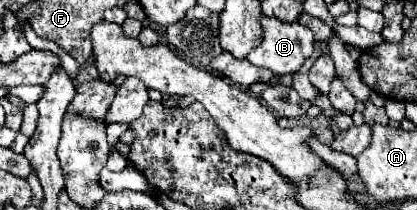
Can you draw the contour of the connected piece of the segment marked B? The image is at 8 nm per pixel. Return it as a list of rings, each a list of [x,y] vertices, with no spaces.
[[[261,16],[261,26],[263,26],[263,42],[251,50],[249,54],[249,62],[259,66],[259,68],[267,68],[267,70],[275,70],[277,76],[281,74],[295,74],[299,72],[299,68],[303,66],[303,62],[313,54],[313,32],[303,26],[303,24],[285,24],[285,22],[277,22],[275,18],[265,18]]]

